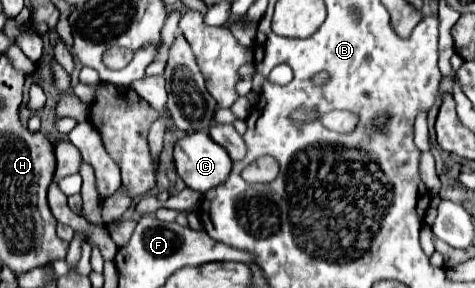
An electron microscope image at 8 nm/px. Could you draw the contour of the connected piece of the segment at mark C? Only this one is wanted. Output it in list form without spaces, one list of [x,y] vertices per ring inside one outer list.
[[[202,131],[176,141],[174,163],[180,179],[202,193],[224,183],[232,169],[232,159],[226,155],[226,149]]]

